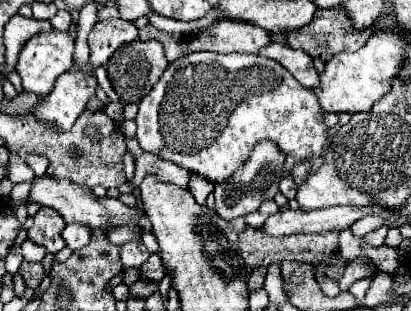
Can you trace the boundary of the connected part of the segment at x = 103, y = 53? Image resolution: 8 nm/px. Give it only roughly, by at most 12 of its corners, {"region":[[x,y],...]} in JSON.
{"region":[[99,20],[89,34],[89,64],[103,66],[119,46],[137,40],[133,22]]}

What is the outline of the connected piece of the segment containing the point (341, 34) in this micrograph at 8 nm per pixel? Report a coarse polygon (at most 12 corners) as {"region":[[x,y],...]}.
{"region":[[343,6],[317,10],[299,30],[285,32],[291,48],[329,62],[355,52],[373,28],[351,30]]}

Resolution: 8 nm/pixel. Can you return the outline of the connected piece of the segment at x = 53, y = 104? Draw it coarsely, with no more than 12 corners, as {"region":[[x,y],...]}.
{"region":[[61,74],[33,114],[69,130],[95,96],[97,78]]}

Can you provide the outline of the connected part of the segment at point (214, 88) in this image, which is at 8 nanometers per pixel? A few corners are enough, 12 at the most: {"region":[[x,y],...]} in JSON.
{"region":[[193,52],[137,140],[213,184],[261,140],[323,154],[317,96],[259,54]]}

